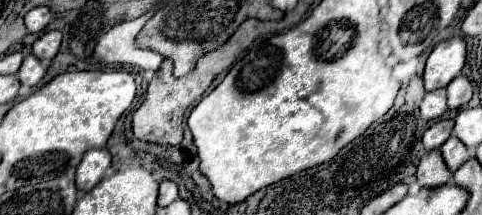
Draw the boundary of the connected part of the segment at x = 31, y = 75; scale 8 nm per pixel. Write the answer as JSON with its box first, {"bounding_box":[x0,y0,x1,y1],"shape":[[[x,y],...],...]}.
{"bounding_box":[18,55,46,87],"shape":[[[26,55],[26,59],[22,61],[22,67],[18,71],[20,83],[28,85],[28,87],[36,87],[44,75],[46,75],[46,63],[36,59],[34,55]]]}

